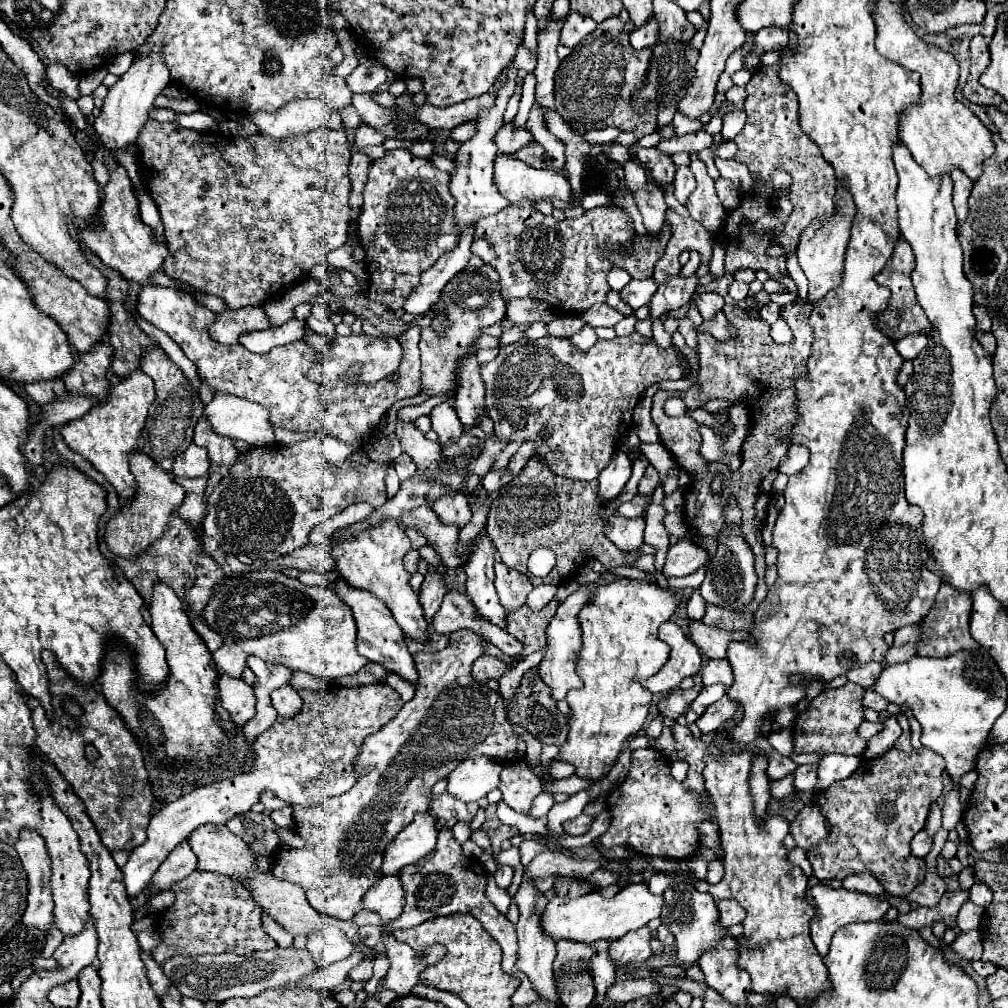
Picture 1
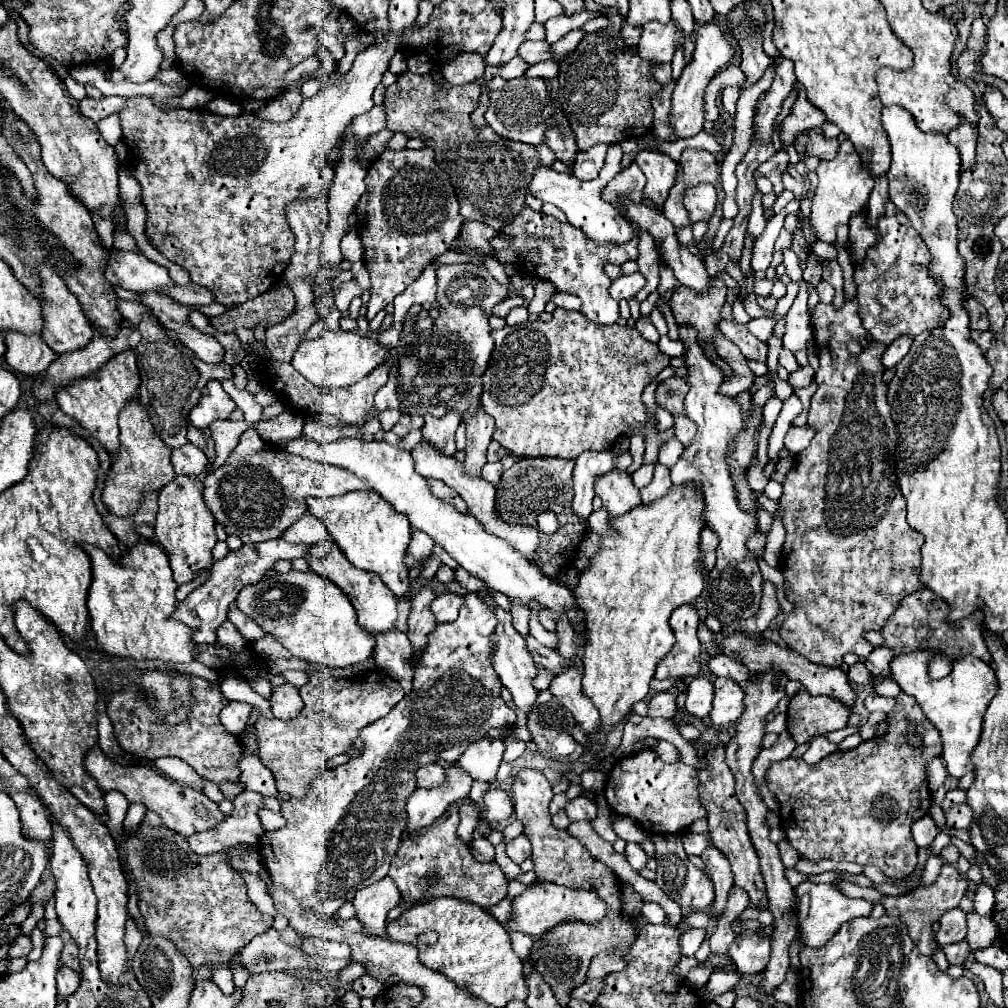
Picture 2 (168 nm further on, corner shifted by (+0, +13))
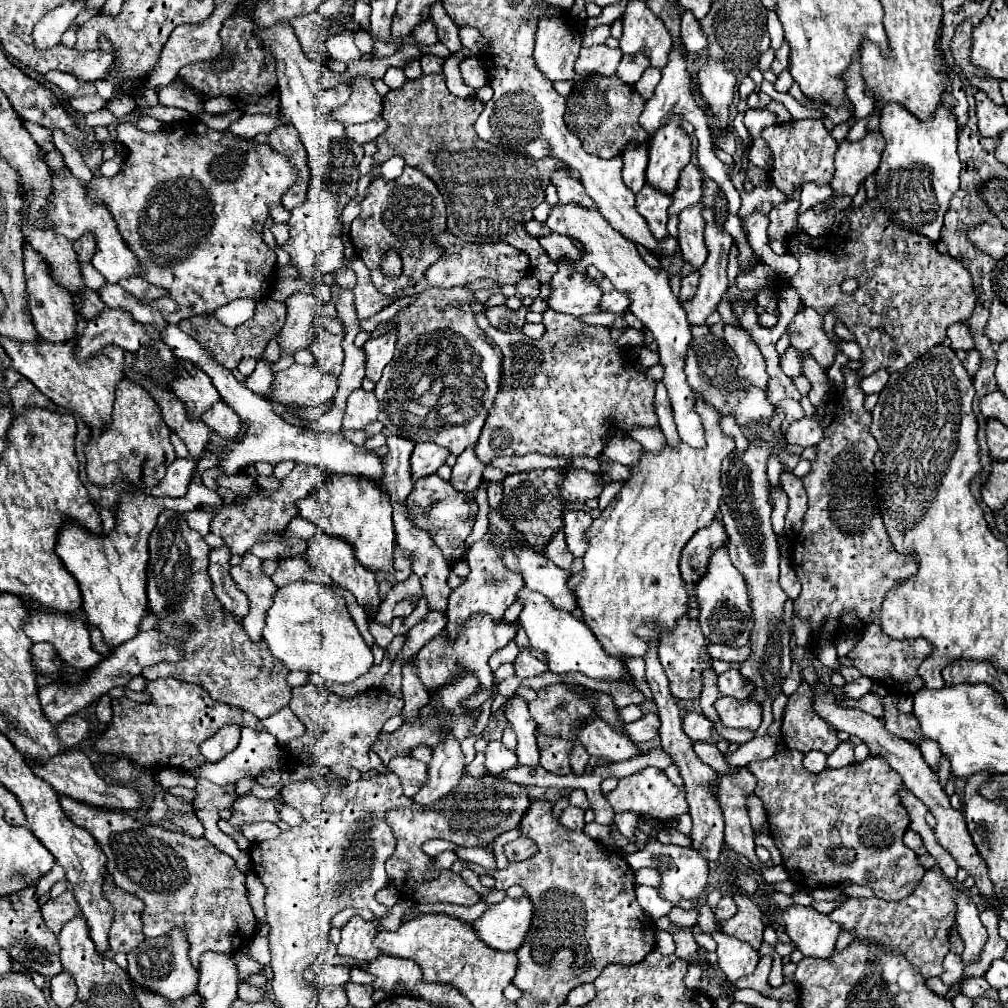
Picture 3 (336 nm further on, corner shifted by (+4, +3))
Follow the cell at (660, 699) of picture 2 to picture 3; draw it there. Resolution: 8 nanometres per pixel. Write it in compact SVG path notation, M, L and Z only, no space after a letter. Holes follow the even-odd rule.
M645 714L643 718L639 718L637 722L631 722L625 726L629 738L633 742L647 742L657 738L657 730L659 730L659 716L657 714Z

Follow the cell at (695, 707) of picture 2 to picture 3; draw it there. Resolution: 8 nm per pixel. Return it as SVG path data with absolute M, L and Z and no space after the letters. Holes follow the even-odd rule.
M693 710L693 712L687 712L685 718L683 718L683 732L693 742L697 742L697 740L701 740L701 742L709 740L711 738L711 728L713 728L713 724L711 724L711 720L707 720L703 716L703 712Z

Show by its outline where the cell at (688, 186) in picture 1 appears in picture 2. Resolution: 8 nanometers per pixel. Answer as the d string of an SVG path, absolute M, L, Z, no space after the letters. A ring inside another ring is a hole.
M699 184L697 188L689 188L689 192L685 192L683 204L689 212L691 222L707 222L713 212L715 212L715 204L717 204L717 194L715 194L715 186L713 184Z

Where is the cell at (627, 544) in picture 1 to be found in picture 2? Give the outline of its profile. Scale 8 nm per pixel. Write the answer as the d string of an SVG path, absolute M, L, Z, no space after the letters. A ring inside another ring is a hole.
M611 470L597 478L595 494L603 500L603 506L609 510L609 516L619 516L629 512L641 502L639 490L635 488L631 476L623 470Z

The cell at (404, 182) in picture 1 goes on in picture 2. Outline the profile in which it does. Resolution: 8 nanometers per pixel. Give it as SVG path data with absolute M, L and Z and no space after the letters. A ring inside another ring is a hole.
M405 148L401 152L385 150L377 160L371 162L365 184L367 190L357 204L357 234L363 242L365 264L371 274L371 300L367 320L373 320L379 310L391 304L397 294L401 294L409 284L413 284L421 276L423 268L435 256L449 250L451 242L457 238L463 218L459 216L459 204L453 186L449 182L449 176L445 176L445 172L439 170L431 148L421 150Z

